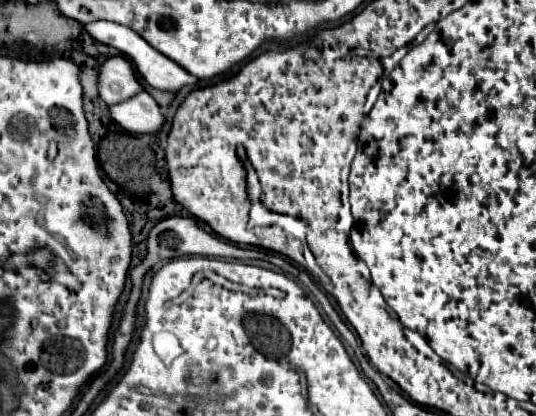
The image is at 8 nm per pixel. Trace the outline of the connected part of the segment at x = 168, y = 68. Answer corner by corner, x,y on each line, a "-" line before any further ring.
97,21
97,23
87,23
83,25
91,37
95,37
97,41
115,47
119,53
123,53
127,59
131,59
131,63
135,63
135,69
143,75
143,79
159,89
159,91
169,91
169,93
177,93
179,89
187,87
187,85
197,85
197,77
193,77
189,71
185,71
181,65
177,65
175,61
171,61
169,57
165,57
163,53
159,53
157,49
153,49
147,41
143,41
133,29
125,27
125,25
117,25
111,21

